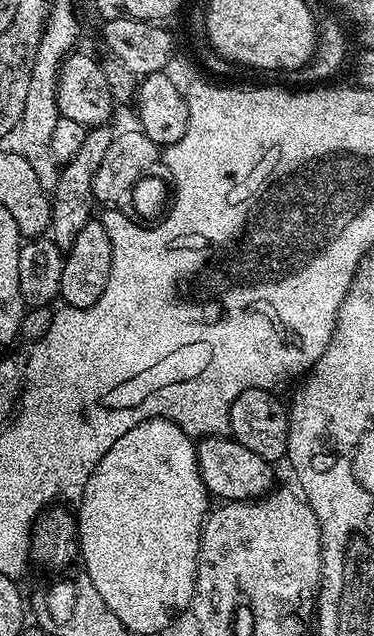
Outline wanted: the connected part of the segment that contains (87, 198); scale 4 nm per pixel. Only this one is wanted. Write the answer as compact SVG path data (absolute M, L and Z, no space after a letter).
M109 126L88 129L83 138L83 146L79 146L79 150L75 152L75 158L66 161L57 173L57 185L51 193L51 222L47 233L48 239L52 240L57 248L67 250L75 246L75 237L78 236L79 230L83 230L83 226L87 226L87 222L94 219L93 183L103 162L103 154L111 150L115 135L114 129L111 129Z

